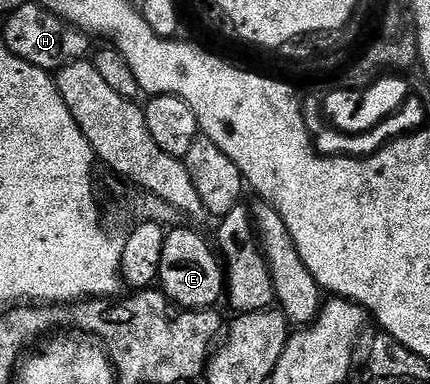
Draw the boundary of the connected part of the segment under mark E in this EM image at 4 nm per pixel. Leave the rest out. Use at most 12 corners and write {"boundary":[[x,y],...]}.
{"boundary":[[189,227],[163,241],[159,287],[191,311],[226,290],[214,248]]}

